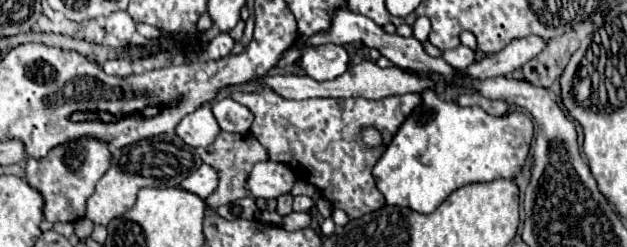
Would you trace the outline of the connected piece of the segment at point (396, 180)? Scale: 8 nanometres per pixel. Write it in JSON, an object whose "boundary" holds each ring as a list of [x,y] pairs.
{"boundary":[[[422,91],[420,107],[402,123],[392,143],[386,147],[380,161],[374,165],[372,175],[378,191],[388,205],[408,207],[418,213],[432,213],[452,191],[468,183],[484,183],[494,179],[514,179],[522,171],[532,141],[532,121],[522,111],[512,111],[504,117],[492,117],[480,107],[460,107],[438,99],[434,91]]]}

